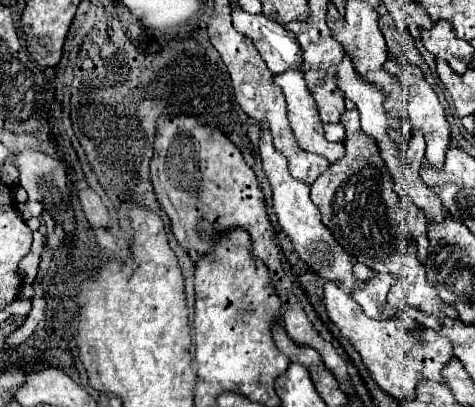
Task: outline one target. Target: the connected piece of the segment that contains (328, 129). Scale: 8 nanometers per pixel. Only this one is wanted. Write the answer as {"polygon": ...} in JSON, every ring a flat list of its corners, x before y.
{"polygon":[[327,123,324,124,325,136,330,141,342,141,344,139,344,127,341,123]]}

